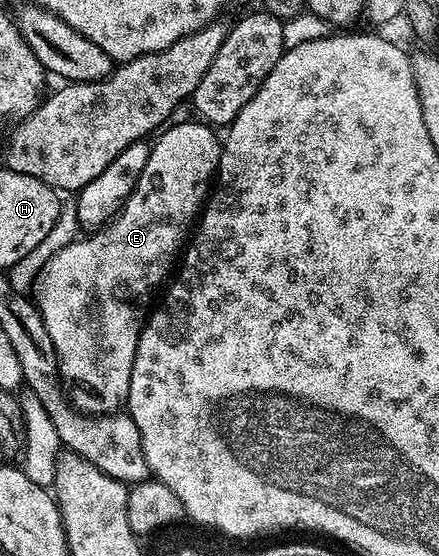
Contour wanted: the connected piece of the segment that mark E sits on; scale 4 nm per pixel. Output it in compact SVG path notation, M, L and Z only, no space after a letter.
M202 121L194 122L195 123L172 122L170 126L158 136L160 139L157 141L154 140L154 142L151 143L149 161L145 164L145 169L141 169L141 177L137 181L137 185L133 189L131 196L123 203L123 207L120 209L118 215L116 215L110 223L105 223L102 227L92 230L90 234L88 234L91 235L88 239L79 239L76 243L65 244L56 255L51 255L44 261L43 268L35 275L35 295L33 294L33 302L35 306L38 307L41 317L45 321L45 330L49 333L49 341L53 341L59 378L68 388L70 388L69 386L75 387L76 400L74 399L73 406L76 411L82 413L84 416L98 417L101 415L114 415L126 404L127 394L129 393L129 381L131 380L131 370L133 369L133 361L135 360L137 345L139 344L139 334L143 332L143 325L149 318L149 308L152 306L151 294L153 294L159 286L162 288L164 284L168 282L169 276L172 274L173 268L176 266L185 244L188 242L189 232L196 226L197 220L200 218L201 212L209 198L209 192L212 190L213 180L216 178L219 170L221 139L220 136L215 136L218 134L216 134L208 124Z

